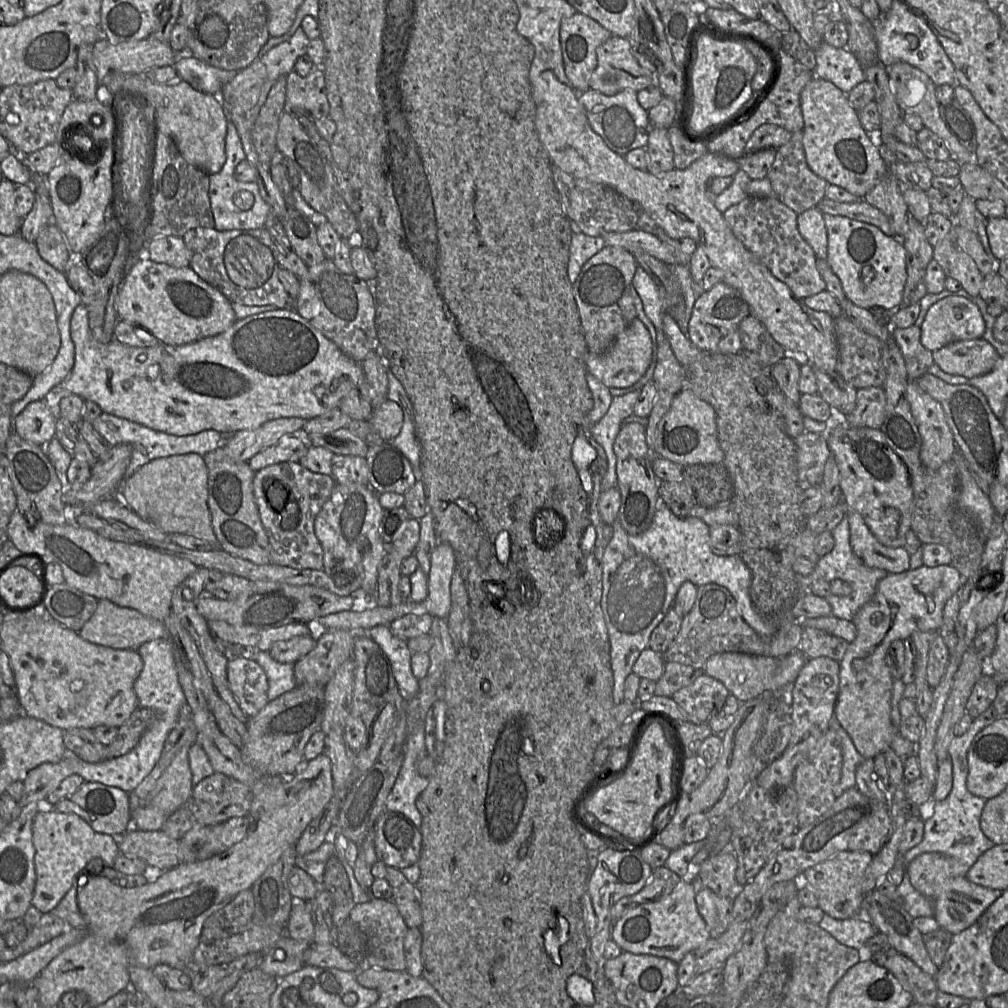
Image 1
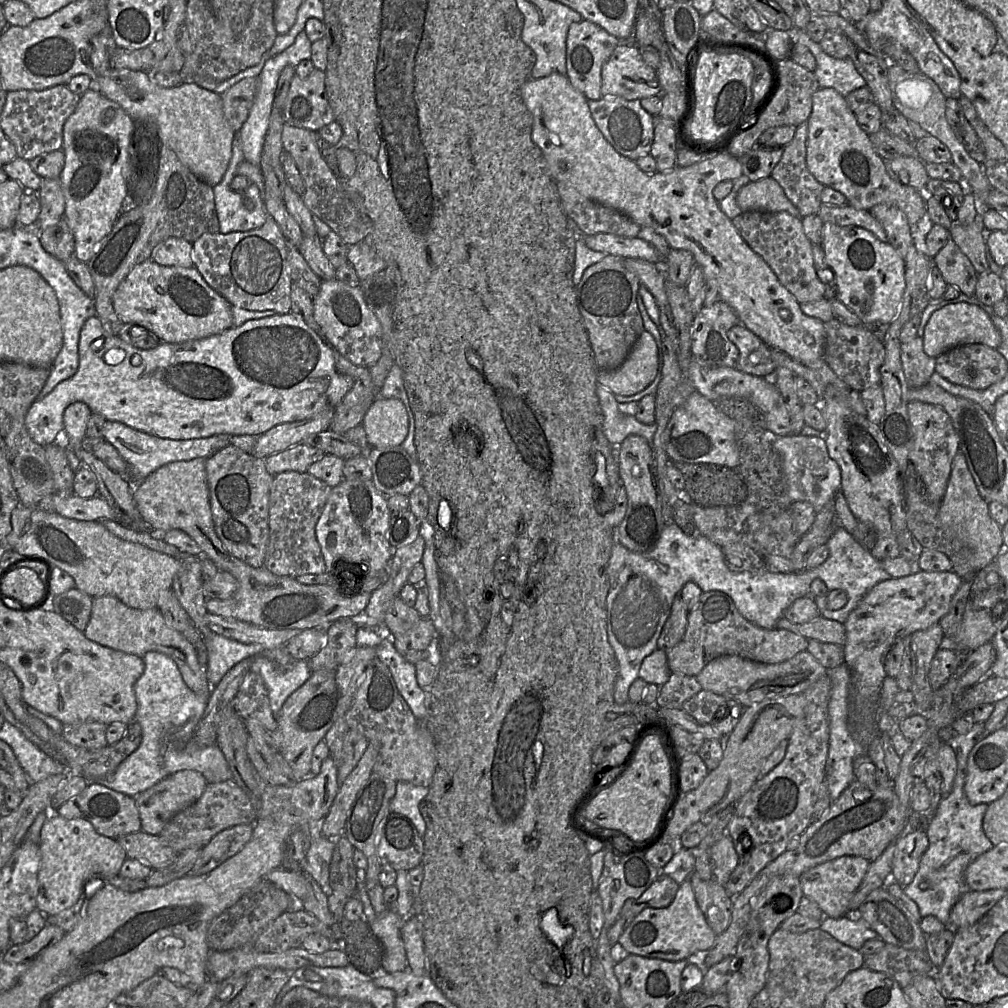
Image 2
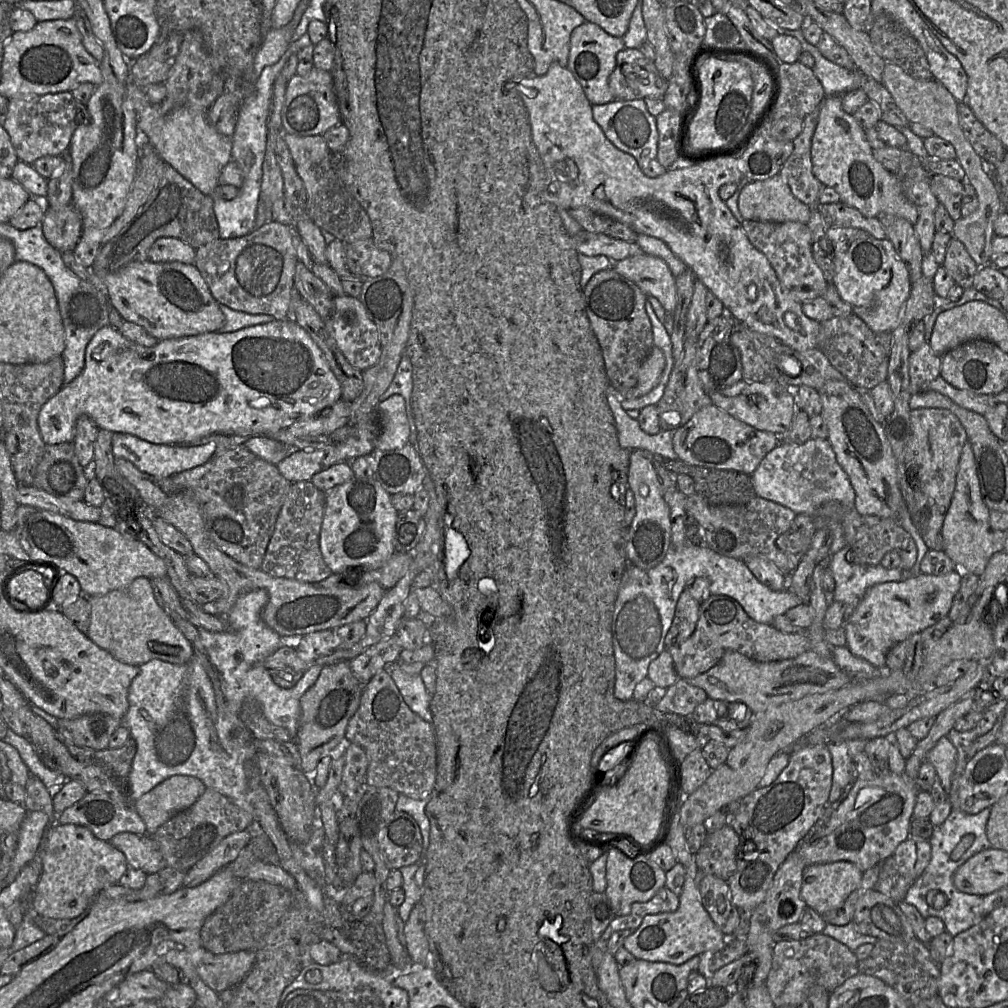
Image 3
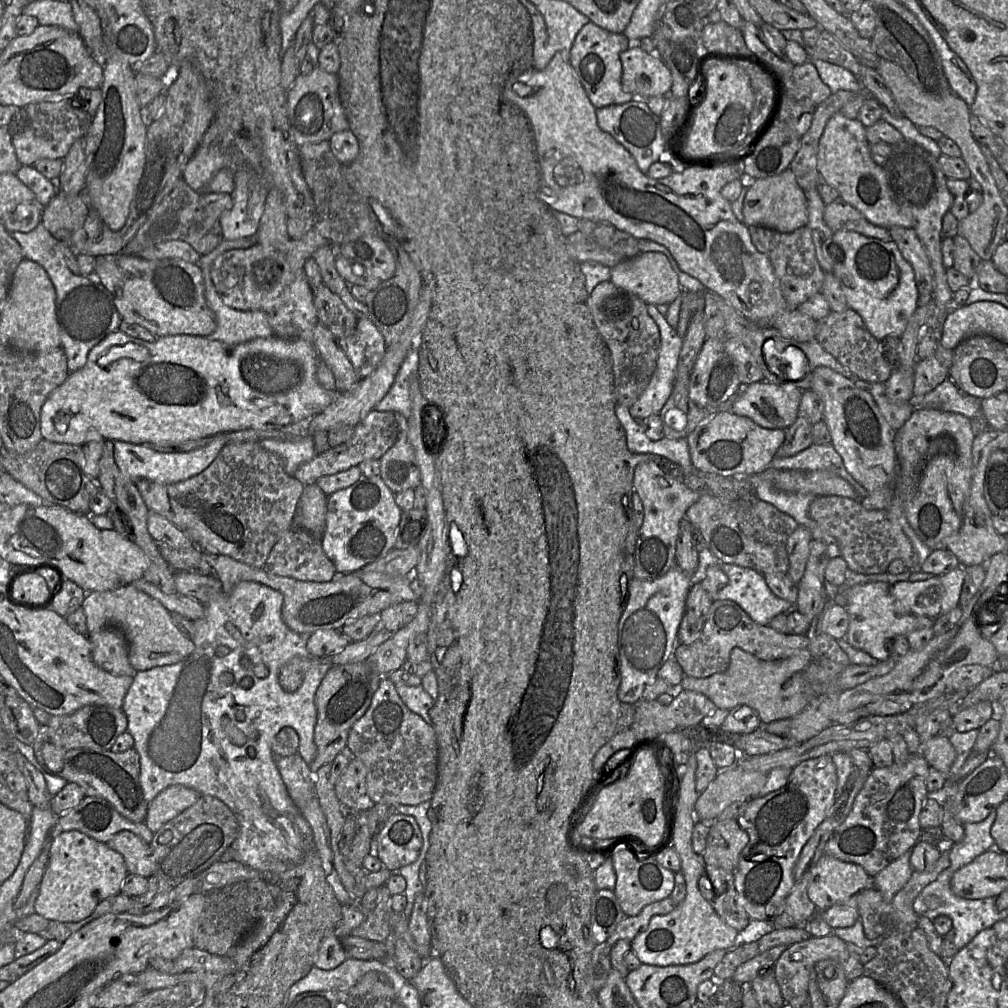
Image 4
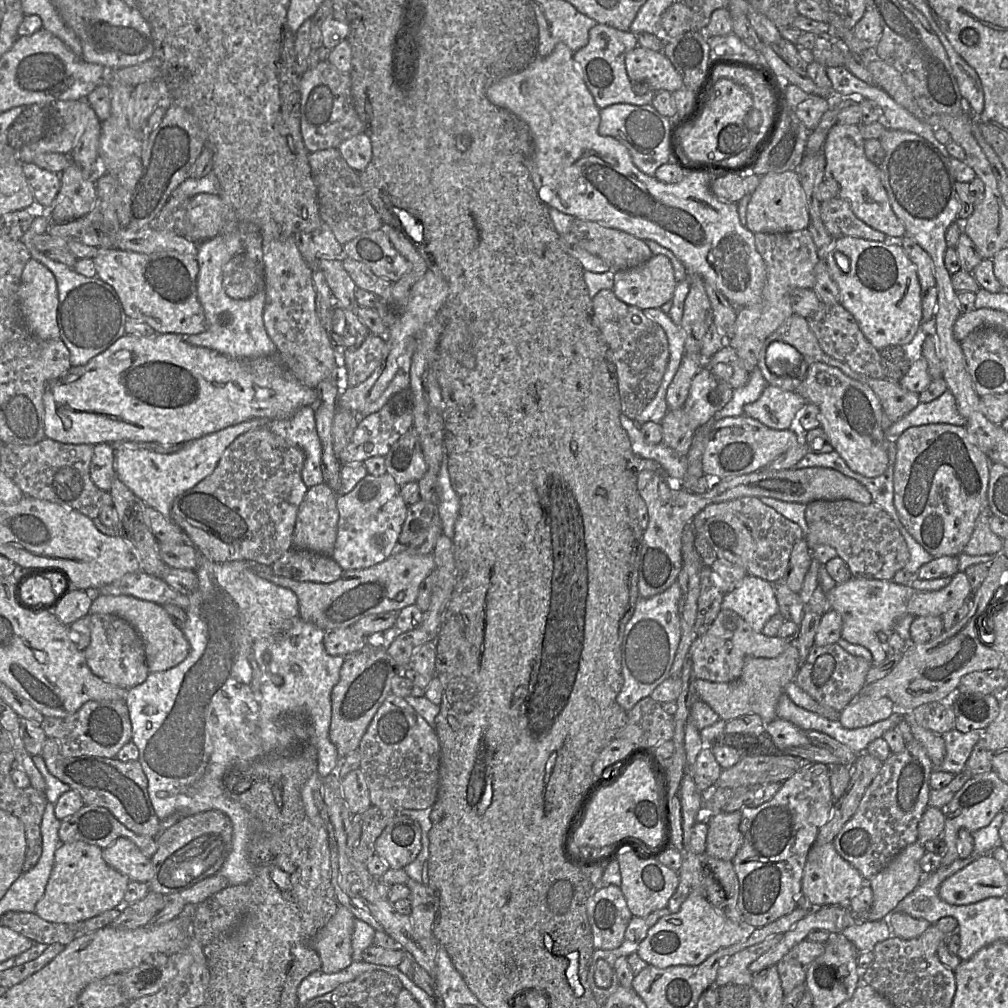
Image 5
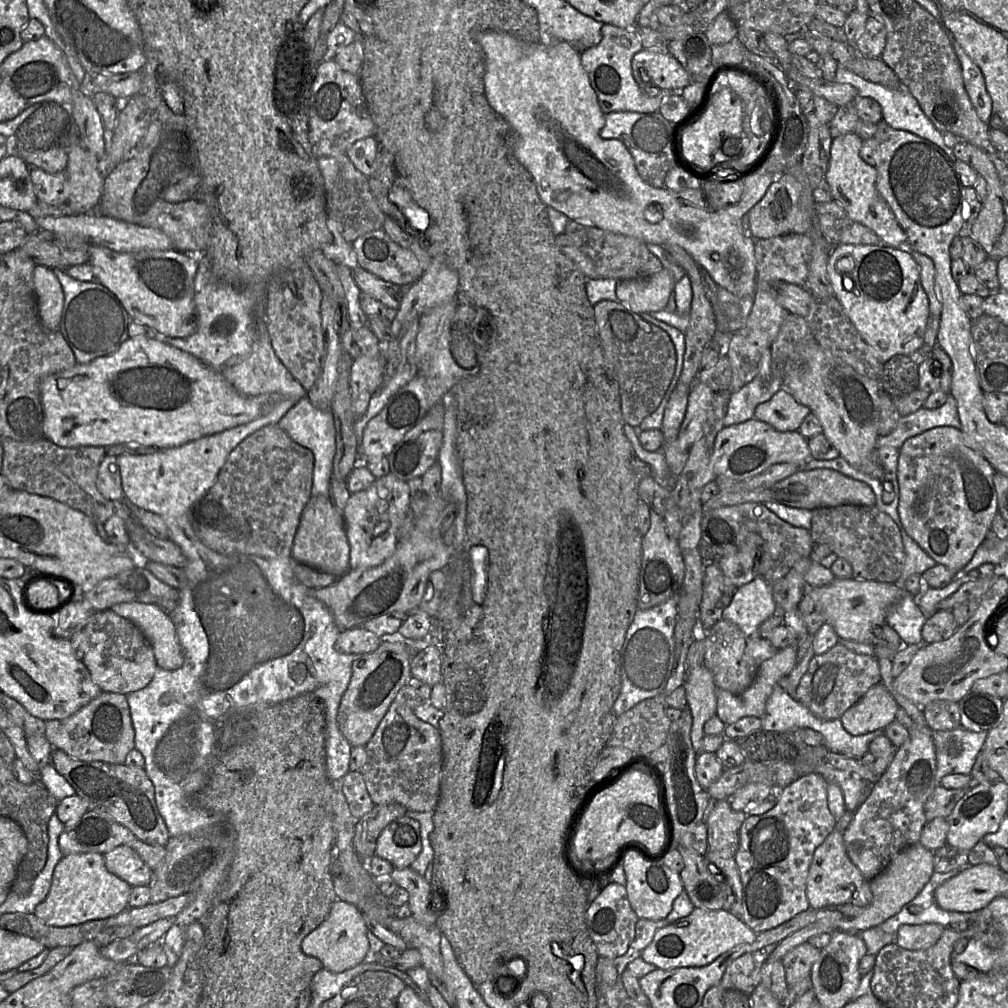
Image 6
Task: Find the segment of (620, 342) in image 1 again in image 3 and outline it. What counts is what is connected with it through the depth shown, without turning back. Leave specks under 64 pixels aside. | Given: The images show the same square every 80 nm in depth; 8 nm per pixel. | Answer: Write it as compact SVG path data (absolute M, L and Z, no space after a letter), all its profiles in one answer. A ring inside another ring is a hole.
M654 346L639 369L637 384L624 395L621 395L621 399L633 399L647 394L657 385L664 368L664 354L661 349Z

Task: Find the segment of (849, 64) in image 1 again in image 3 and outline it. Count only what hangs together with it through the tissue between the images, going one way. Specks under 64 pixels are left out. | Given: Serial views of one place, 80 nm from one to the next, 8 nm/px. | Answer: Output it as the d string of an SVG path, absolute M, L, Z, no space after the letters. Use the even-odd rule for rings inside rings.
M779 29L780 34L796 38L802 50L810 53L815 64L812 68L827 96L842 96L854 89L862 88L863 75L858 70L848 70L826 59L818 48L806 41L802 29Z

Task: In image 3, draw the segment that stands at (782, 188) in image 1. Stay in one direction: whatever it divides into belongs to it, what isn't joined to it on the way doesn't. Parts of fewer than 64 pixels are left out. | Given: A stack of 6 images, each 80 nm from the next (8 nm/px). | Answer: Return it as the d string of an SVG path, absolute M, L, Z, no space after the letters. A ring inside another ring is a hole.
M819 108L803 119L803 129L792 141L793 152L779 172L793 195L810 209L818 207L819 194L823 186L814 176L811 162L811 142L818 116Z

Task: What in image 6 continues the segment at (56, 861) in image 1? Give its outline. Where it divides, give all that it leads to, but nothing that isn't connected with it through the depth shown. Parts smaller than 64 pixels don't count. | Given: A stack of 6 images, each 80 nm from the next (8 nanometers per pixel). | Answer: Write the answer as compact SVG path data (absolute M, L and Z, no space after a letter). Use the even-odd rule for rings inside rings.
M86 852L64 855L55 866L46 898L34 910L34 915L49 926L64 927L118 915L128 907L131 886L110 873L103 854Z

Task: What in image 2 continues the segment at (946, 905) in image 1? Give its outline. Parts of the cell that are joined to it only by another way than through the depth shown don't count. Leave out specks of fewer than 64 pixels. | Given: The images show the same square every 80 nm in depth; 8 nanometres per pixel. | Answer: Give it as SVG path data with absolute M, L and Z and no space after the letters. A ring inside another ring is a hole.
M1004 889L969 890L964 893L952 907L946 929L955 933L973 925L1000 901L1005 893Z

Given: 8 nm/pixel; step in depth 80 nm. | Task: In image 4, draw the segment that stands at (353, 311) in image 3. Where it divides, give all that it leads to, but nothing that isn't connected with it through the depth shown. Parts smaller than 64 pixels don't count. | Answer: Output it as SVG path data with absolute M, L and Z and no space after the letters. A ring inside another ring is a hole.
M359 318L354 333L338 344L360 380L376 369L386 350L383 336L367 318Z

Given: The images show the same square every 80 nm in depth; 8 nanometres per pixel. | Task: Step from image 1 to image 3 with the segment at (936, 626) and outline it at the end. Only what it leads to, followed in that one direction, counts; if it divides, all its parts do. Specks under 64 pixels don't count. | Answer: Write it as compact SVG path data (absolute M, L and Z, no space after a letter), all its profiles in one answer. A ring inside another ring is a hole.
M956 567L956 570L944 575L921 573L899 582L872 586L843 625L847 647L853 655L884 671L886 655L895 644L922 632L948 615L960 589L962 575L963 571Z

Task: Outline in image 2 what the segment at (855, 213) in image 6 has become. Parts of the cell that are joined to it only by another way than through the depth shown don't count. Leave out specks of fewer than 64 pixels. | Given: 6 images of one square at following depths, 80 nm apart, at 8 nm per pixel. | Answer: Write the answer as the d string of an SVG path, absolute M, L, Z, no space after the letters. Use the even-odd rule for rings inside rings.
M819 88L812 96L812 111L807 122L806 165L819 183L842 193L848 204L858 210L870 211L878 204L890 204L906 214L910 226L923 226L927 220L925 192L904 185L888 174L884 160L875 152L869 135L859 126L856 115L848 107L844 96L833 88Z

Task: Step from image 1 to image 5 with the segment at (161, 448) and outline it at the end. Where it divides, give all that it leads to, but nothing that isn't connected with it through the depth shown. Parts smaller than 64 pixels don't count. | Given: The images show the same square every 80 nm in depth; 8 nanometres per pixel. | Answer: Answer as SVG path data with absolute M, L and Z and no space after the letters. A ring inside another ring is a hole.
M252 419L233 425L199 439L186 442L172 453L159 453L147 449L130 449L125 446L115 451L116 476L148 507L170 519L174 499L191 489L216 468L226 448L240 435L268 425L268 419Z

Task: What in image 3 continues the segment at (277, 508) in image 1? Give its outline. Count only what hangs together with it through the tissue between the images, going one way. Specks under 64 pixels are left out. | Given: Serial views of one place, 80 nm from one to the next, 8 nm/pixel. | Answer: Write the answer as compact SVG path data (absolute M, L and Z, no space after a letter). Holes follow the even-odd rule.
M311 480L291 483L260 567L262 571L274 577L308 583L318 583L332 574L319 543L326 493L315 487Z

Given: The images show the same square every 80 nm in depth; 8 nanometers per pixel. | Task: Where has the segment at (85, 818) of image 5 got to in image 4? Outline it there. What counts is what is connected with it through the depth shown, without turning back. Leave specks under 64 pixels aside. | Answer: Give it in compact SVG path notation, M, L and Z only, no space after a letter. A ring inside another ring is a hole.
M85 796L79 805L58 817L55 835L71 830L106 844L115 834L124 830L134 833L149 844L154 835L144 822L130 821L107 800L95 796Z

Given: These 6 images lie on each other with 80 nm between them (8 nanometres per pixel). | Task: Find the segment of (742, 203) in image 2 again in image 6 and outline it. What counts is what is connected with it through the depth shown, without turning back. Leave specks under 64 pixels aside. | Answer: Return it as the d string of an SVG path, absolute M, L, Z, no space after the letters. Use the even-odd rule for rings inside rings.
M788 173L779 174L763 198L748 212L749 230L754 239L764 239L785 234L808 234L811 218L800 203L800 185Z

